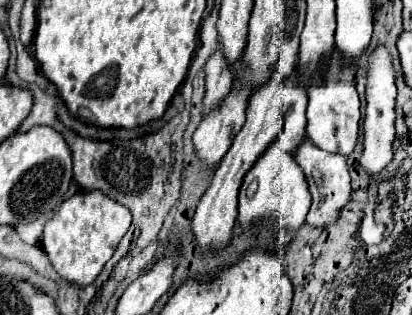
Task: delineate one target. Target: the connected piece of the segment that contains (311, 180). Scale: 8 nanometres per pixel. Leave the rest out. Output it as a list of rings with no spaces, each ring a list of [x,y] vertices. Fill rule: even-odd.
[[[305,140],[295,154],[297,164],[301,166],[309,192],[311,192],[311,210],[307,214],[307,224],[311,228],[327,228],[331,224],[335,224],[341,216],[341,210],[345,208],[345,204],[351,200],[351,186],[349,186],[349,170],[347,170],[347,162],[343,156],[337,154],[329,154],[329,152],[321,152],[319,148],[313,146],[311,140]]]

